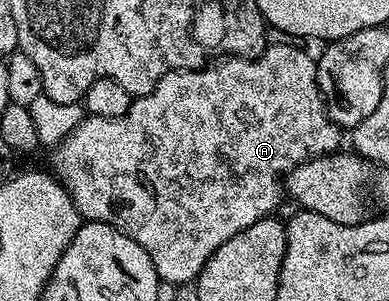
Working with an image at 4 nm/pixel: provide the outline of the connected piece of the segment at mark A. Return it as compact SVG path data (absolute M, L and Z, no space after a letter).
M272 42L263 50L262 55L255 59L220 57L197 71L171 71L168 75L163 75L161 81L157 81L153 93L132 98L129 109L121 117L106 119L87 115L50 152L52 153L50 170L54 178L70 193L80 216L93 223L108 223L110 227L116 227L133 241L137 241L137 245L141 245L141 249L149 253L149 261L153 261L164 284L187 282L190 284L198 279L205 261L209 261L211 254L221 245L225 245L229 237L241 233L241 229L249 229L249 225L268 218L274 212L271 210L278 205L279 198L284 198L284 179L292 169L307 159L338 152L339 142L342 139L344 142L344 132L329 117L327 107L323 104L323 94L317 85L316 60L312 56L310 59L301 48L294 47L299 46L294 42L283 42L287 43Z

